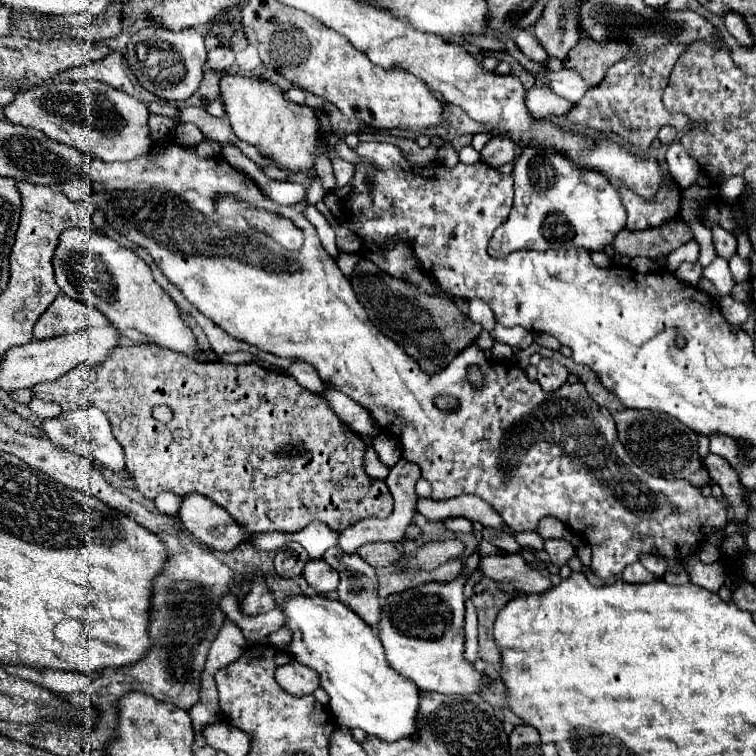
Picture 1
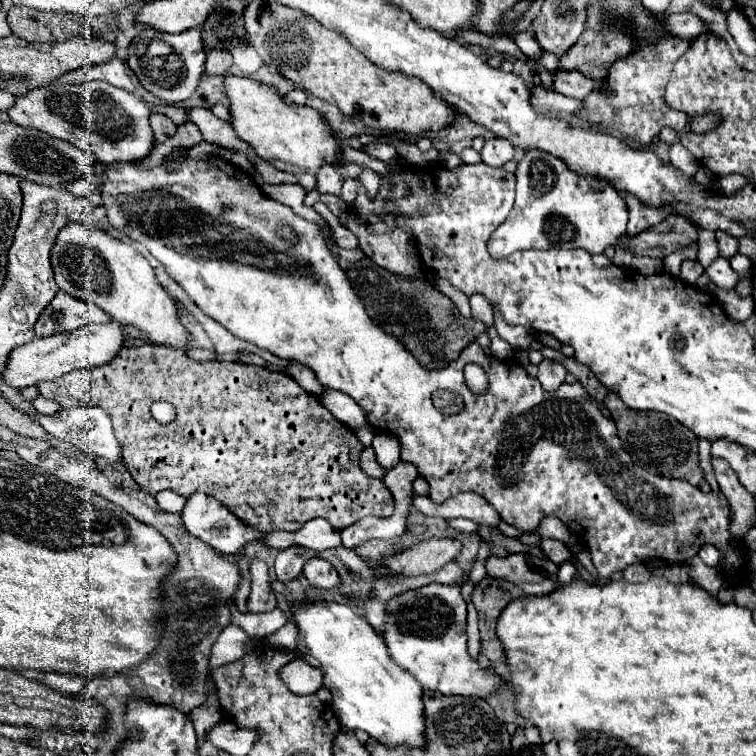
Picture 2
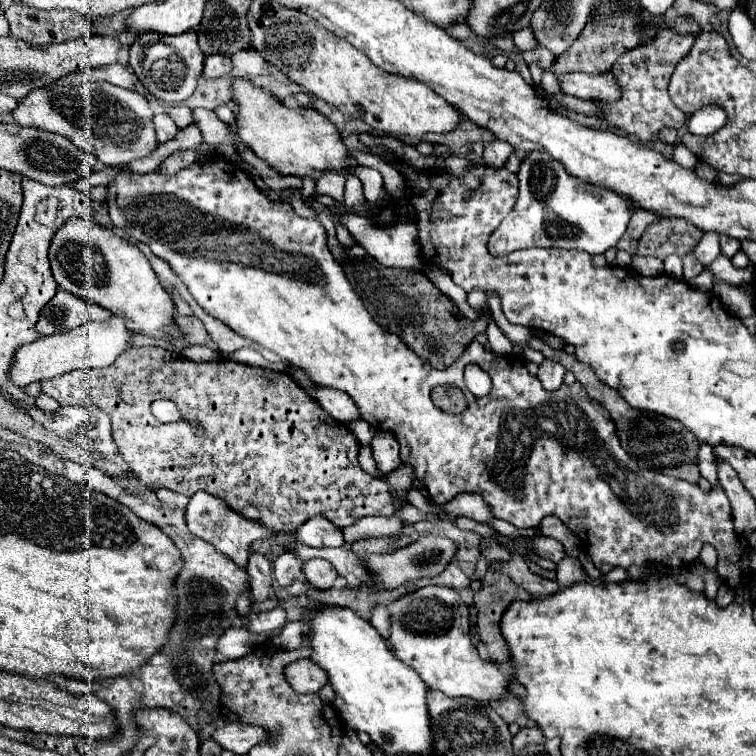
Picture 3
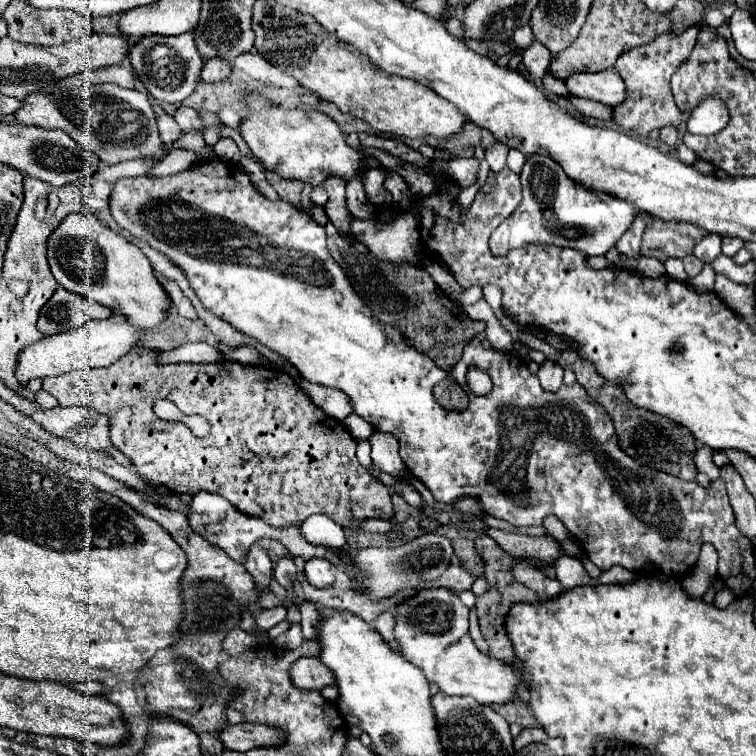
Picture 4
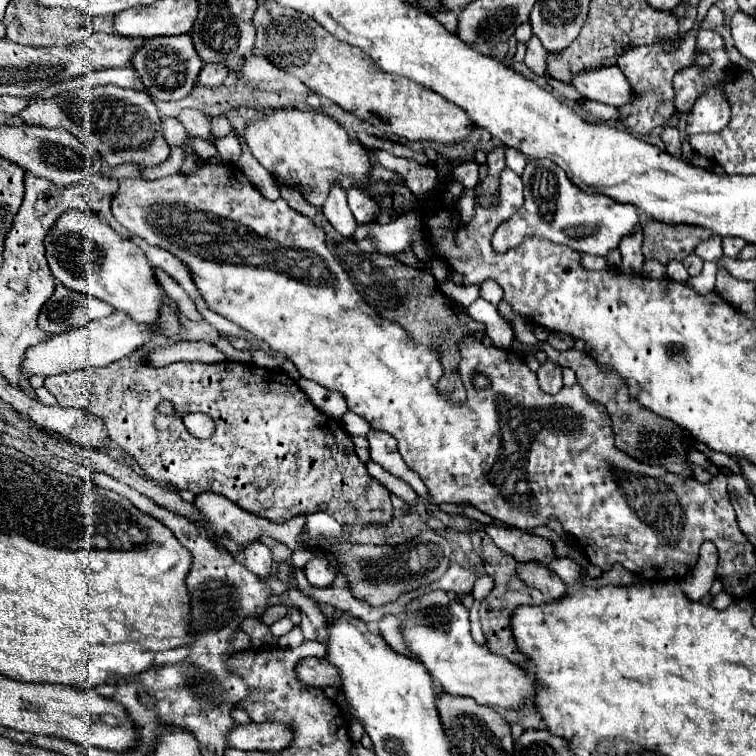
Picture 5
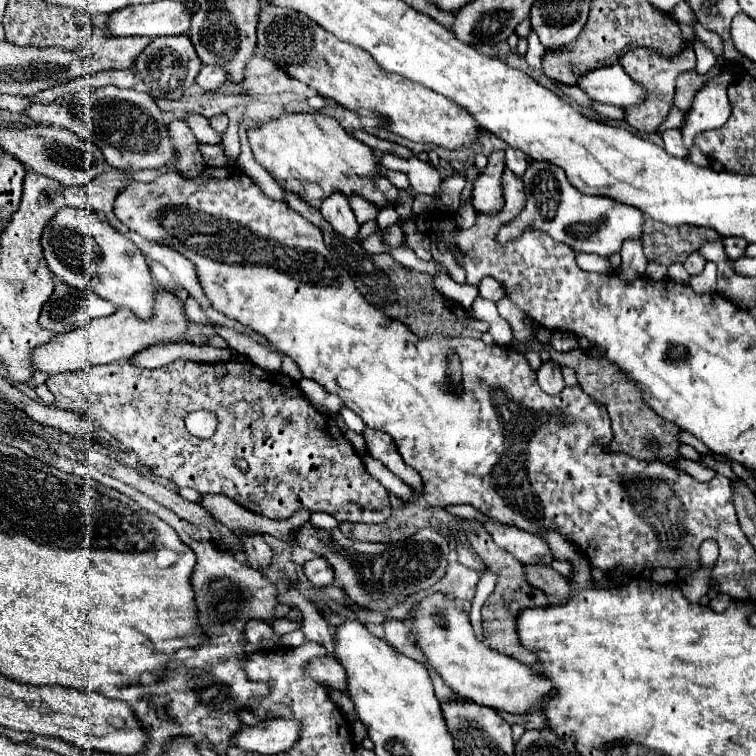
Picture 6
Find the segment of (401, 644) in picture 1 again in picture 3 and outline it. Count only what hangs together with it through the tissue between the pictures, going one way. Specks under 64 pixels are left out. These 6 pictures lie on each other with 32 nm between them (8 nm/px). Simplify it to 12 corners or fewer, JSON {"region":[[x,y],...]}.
{"region":[[460,594],[392,604],[390,646],[428,688],[484,704],[512,676],[480,658]]}

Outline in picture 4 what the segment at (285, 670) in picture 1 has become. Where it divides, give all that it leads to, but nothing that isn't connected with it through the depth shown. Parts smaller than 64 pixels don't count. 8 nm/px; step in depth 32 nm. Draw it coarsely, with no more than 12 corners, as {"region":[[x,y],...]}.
{"region":[[300,658],[292,682],[300,690],[322,690],[332,672],[316,658]]}

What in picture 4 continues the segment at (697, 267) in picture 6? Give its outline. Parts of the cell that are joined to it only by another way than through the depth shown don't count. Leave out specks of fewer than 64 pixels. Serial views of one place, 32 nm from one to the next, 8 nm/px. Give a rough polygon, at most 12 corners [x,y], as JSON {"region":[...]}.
{"region":[[694,254],[684,258],[688,278],[698,276],[704,262]]}

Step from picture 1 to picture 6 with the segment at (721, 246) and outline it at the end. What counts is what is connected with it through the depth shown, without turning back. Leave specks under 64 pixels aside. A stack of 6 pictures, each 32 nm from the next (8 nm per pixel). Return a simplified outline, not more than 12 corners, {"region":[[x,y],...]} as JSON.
{"region":[[724,238],[724,248],[730,258],[742,258],[748,246],[740,238]]}

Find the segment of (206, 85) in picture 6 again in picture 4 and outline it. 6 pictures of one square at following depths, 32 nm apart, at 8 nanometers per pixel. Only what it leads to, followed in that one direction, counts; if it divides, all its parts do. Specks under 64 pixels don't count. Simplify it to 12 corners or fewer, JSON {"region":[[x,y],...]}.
{"region":[[220,58],[204,62],[200,80],[222,82],[230,76],[230,64]]}

